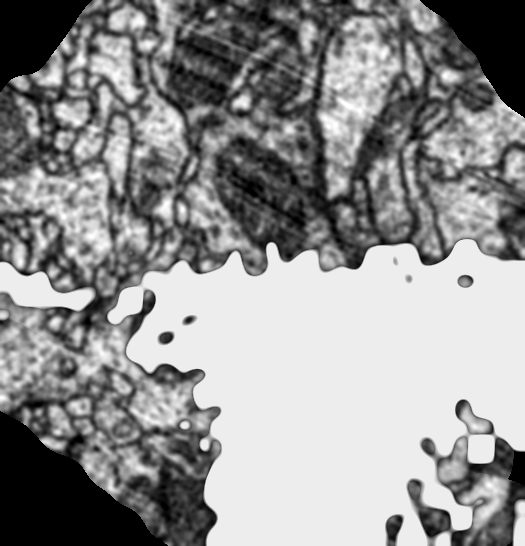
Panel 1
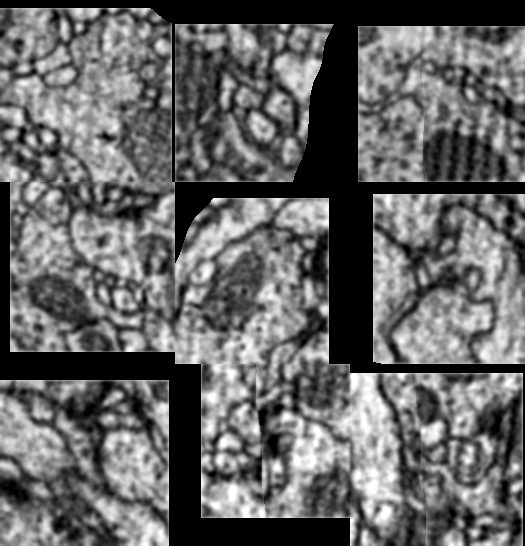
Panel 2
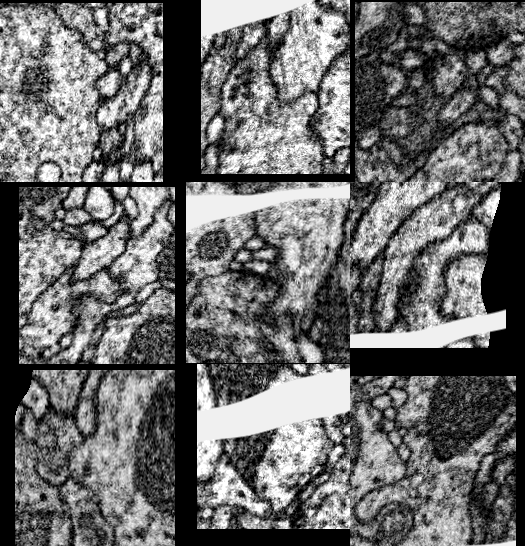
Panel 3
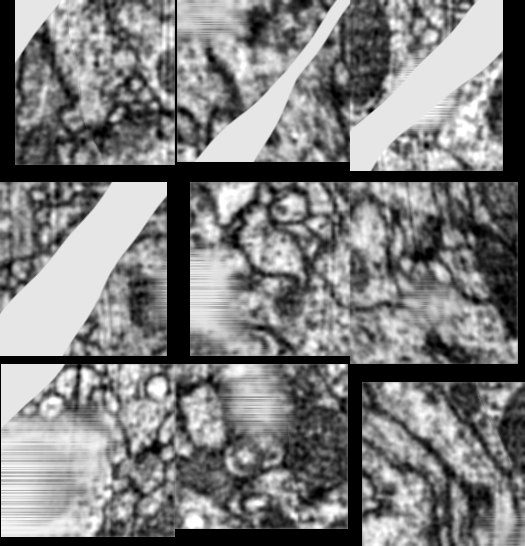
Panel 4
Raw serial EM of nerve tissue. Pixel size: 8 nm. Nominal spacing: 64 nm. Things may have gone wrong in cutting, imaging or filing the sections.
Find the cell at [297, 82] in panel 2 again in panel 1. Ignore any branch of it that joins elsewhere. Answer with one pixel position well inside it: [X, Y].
[113, 57]

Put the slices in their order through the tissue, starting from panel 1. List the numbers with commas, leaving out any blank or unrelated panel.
1, 3, 4, 2

